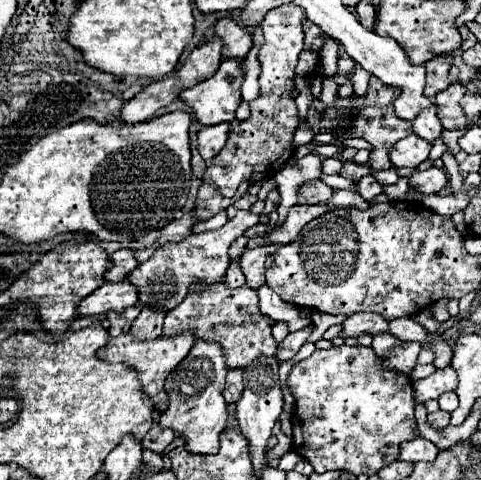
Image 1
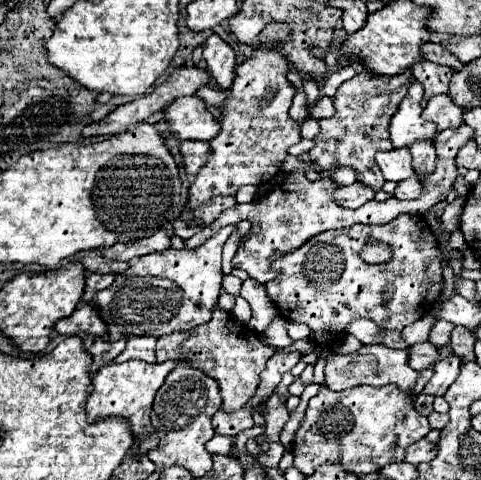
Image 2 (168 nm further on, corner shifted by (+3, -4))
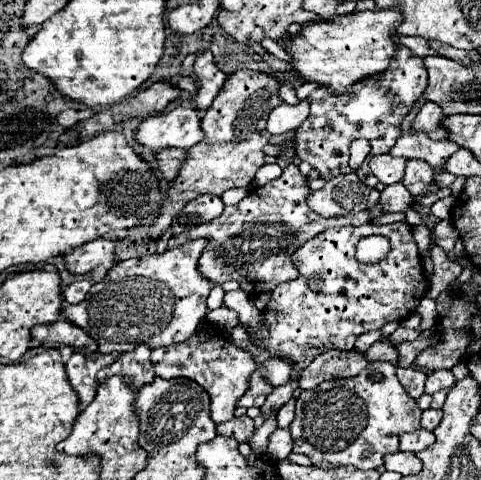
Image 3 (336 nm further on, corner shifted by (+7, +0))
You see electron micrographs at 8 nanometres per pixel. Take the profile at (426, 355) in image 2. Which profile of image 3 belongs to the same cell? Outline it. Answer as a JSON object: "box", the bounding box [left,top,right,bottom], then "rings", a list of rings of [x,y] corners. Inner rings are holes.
{"box":[366,340,398,364],"rings":[[[378,340],[376,344],[372,344],[366,352],[366,358],[372,362],[372,360],[384,360],[384,362],[390,362],[390,364],[396,364],[398,360],[398,352],[394,346],[390,346],[386,340]]]}

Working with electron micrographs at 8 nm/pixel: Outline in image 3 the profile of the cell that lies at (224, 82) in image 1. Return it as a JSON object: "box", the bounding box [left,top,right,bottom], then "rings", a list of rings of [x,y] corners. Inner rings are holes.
{"box":[134,108,204,152],"rings":[[[176,108],[172,112],[164,112],[158,116],[146,118],[136,134],[134,140],[154,152],[164,148],[184,148],[198,144],[204,134],[200,132],[200,118],[192,108]]]}

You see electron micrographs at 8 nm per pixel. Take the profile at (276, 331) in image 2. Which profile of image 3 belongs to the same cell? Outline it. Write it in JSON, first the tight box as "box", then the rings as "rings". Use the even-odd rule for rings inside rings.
{"box":[224,290,262,328],"rings":[[[242,290],[228,292],[228,294],[224,296],[224,304],[226,304],[228,308],[236,310],[238,316],[240,316],[240,322],[242,322],[242,324],[248,324],[250,328],[256,328],[256,326],[260,324],[260,320],[262,320],[262,312],[256,310],[254,298],[248,296],[248,294],[242,292]]]}

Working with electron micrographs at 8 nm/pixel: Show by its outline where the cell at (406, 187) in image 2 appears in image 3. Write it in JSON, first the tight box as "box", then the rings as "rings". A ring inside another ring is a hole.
{"box":[380,182,412,212],"rings":[[[402,182],[386,186],[380,192],[382,212],[406,212],[410,202],[412,202],[412,196],[408,196],[408,190],[404,190]]]}

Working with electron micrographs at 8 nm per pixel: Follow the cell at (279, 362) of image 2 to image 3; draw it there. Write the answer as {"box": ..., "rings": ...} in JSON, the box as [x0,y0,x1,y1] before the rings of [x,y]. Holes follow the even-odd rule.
{"box":[236,366,272,408],"rings":[[[262,366],[256,370],[256,374],[250,376],[250,386],[248,390],[244,392],[244,396],[236,402],[236,406],[244,406],[244,408],[250,408],[250,406],[262,406],[266,396],[272,392],[272,386],[266,384],[266,380],[262,378]]]}

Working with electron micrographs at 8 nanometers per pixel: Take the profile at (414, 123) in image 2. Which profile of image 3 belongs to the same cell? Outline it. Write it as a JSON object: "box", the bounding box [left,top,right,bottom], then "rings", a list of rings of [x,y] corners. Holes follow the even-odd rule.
{"box":[390,130,460,168],"rings":[[[408,130],[402,134],[396,142],[396,146],[390,150],[392,156],[402,156],[402,158],[418,158],[430,164],[432,168],[442,168],[446,160],[458,150],[460,146],[450,142],[450,140],[430,140],[424,136],[424,132],[412,132]]]}

